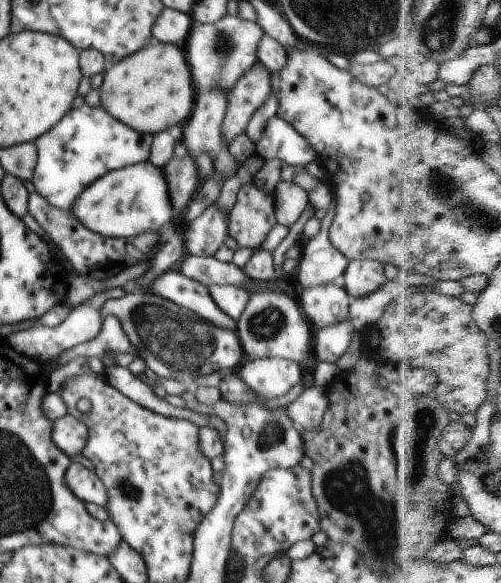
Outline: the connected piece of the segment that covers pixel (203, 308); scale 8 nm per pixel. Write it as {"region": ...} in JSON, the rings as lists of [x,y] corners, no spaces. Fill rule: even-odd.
{"region":[[[168,270],[150,288],[149,293],[162,296],[172,303],[192,310],[196,315],[211,321],[215,326],[236,334],[236,320],[225,314],[213,300],[203,283],[186,277],[181,271]]]}

